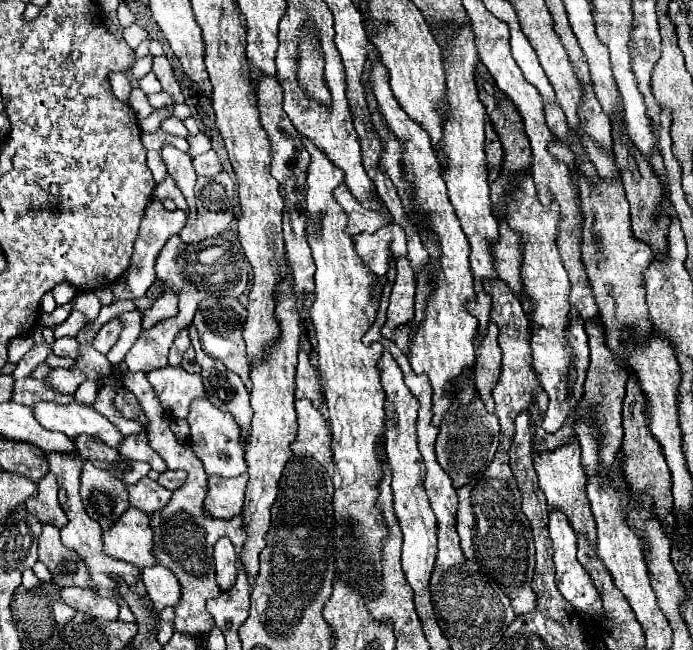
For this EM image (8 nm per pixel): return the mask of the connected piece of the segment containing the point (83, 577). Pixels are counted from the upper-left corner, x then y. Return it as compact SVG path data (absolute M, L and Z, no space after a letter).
M45 524L39 536L39 560L49 568L57 586L89 586L89 572L81 558L65 548L59 540L59 530Z

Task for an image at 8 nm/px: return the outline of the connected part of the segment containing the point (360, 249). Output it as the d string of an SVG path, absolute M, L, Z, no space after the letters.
M389 224L379 228L375 234L361 232L355 236L357 254L365 260L365 266L375 274L383 276L389 270L389 260L397 256L407 256L405 232L399 224Z

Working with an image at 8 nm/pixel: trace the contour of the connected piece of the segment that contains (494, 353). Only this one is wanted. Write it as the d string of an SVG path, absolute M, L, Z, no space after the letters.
M489 322L487 334L485 336L479 334L473 344L475 352L479 352L475 362L475 386L487 412L493 412L491 388L497 382L499 368L501 368L501 348L497 344L497 334L499 334L499 328Z

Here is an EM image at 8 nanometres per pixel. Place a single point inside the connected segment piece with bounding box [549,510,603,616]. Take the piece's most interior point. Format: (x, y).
(573, 581)

